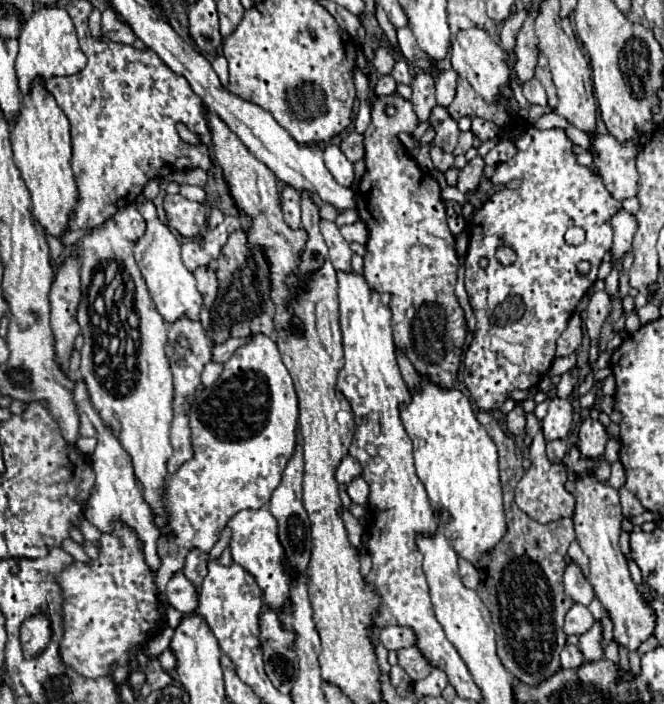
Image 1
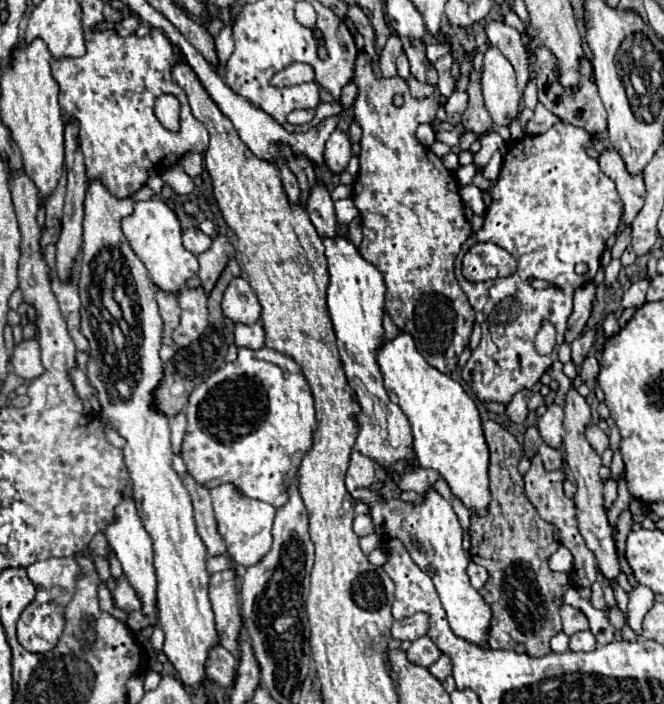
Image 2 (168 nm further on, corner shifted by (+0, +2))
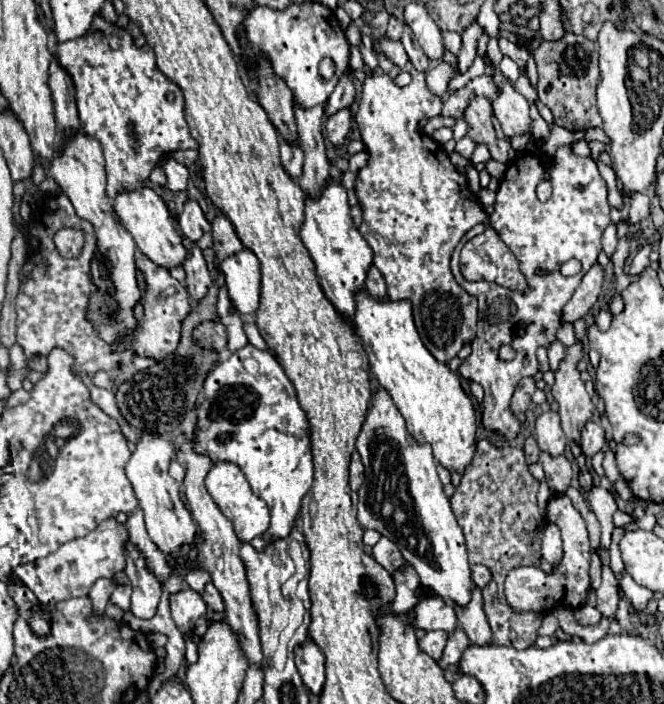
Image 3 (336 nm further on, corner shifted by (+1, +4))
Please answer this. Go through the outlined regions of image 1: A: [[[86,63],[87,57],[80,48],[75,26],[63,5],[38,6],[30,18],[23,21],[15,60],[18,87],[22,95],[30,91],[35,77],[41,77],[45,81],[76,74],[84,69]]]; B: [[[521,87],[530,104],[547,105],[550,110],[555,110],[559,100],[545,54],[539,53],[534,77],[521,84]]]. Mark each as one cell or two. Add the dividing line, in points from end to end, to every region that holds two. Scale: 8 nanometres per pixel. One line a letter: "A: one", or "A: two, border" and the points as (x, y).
A: one
B: two, border (534, 77), (545, 92), (547, 104)

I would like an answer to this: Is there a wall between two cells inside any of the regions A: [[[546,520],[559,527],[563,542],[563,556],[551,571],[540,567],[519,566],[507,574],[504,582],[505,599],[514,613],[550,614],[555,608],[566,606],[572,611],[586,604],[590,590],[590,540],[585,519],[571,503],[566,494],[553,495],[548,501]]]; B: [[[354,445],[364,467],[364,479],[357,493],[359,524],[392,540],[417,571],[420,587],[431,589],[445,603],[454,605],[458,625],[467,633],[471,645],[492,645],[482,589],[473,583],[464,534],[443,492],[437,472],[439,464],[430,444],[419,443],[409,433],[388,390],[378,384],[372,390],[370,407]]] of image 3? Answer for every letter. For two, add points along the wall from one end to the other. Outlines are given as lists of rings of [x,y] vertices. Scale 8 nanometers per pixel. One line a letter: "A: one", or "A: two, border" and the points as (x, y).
A: one
B: two, border (474, 585), (470, 590), (468, 601), (463, 605), (454, 605)

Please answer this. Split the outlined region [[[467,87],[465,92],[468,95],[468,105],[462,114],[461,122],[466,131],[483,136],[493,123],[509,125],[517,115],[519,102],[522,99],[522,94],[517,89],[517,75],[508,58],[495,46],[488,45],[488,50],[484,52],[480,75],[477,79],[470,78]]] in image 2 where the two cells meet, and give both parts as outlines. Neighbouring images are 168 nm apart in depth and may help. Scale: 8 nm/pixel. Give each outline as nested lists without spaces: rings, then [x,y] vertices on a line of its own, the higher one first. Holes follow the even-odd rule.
[[[488,45],[484,52],[477,80],[493,123],[509,125],[517,115],[522,94],[517,89],[517,75],[512,64],[495,46]]]
[[[470,78],[467,87],[465,92],[468,95],[468,105],[462,114],[461,123],[465,126],[466,131],[469,130],[469,132],[483,136],[488,132],[493,121],[489,112],[486,111],[481,84],[476,78]]]

